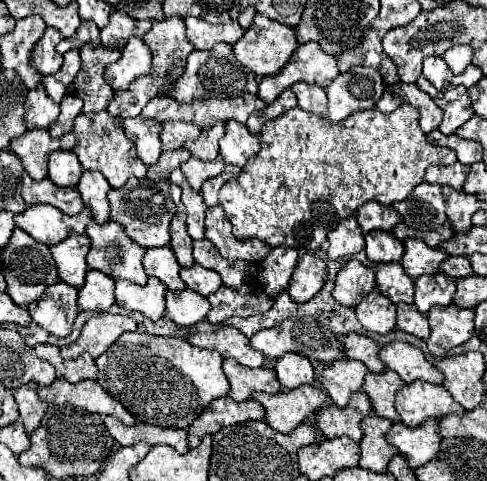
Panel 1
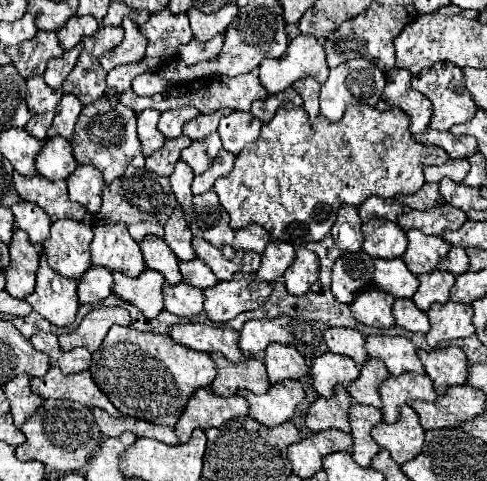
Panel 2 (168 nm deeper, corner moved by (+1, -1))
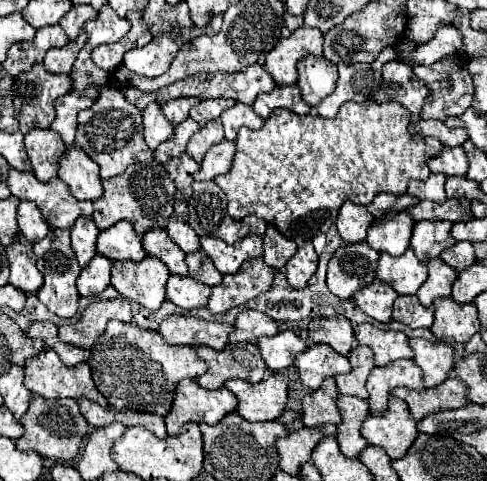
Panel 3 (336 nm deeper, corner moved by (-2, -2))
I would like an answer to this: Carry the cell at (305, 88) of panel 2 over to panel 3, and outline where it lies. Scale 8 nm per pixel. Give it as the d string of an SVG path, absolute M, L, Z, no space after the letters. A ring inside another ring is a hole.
M306 56L300 64L298 64L298 88L302 92L304 102L310 108L316 108L322 98L326 98L330 94L330 90L334 90L334 82L338 80L338 72L336 66L326 62L326 58L318 56Z

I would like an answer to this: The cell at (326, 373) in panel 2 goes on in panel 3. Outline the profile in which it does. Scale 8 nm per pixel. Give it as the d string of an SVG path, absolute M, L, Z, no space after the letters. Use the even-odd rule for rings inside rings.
M314 344L310 350L298 354L294 366L300 372L300 382L312 390L318 390L328 376L348 374L352 370L348 358L330 350L326 344Z

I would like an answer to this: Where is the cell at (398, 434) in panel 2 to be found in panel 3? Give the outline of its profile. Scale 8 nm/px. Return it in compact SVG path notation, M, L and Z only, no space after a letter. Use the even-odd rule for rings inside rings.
M390 398L388 412L384 416L368 416L362 424L362 436L386 450L392 460L404 458L408 448L418 436L416 420L412 418L406 402L400 398Z

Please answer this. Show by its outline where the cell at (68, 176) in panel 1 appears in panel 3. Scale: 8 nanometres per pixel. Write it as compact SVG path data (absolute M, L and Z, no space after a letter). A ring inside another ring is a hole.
M32 130L24 138L32 172L40 182L50 182L58 176L58 160L66 152L66 146L54 130Z

